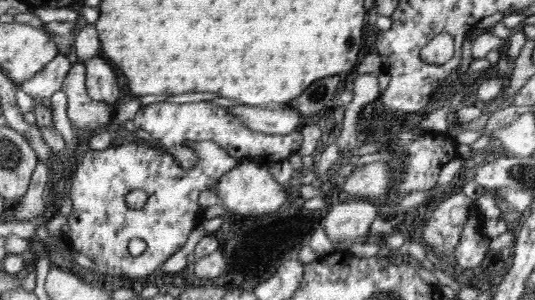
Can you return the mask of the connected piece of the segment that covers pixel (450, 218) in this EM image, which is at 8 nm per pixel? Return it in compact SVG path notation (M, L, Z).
M456 194L446 198L434 213L430 213L428 223L424 225L424 239L438 250L437 255L453 255L463 227L475 209L474 202L472 197Z

